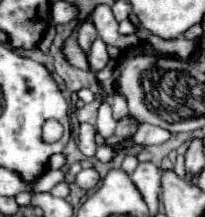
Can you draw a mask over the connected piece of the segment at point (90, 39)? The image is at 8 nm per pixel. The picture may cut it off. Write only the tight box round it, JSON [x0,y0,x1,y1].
[78,19,98,55]

